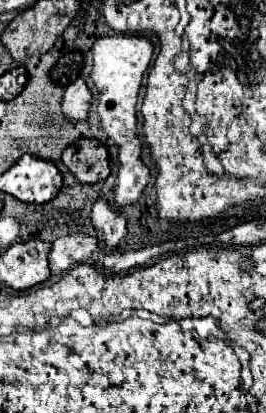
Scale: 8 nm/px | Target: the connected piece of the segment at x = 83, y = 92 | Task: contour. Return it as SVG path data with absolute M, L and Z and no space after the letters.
M84 80L72 82L62 96L62 114L68 122L82 122L88 116L92 94Z

